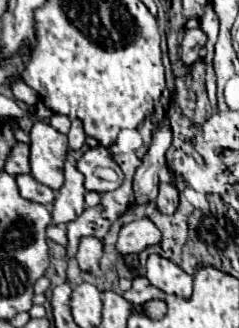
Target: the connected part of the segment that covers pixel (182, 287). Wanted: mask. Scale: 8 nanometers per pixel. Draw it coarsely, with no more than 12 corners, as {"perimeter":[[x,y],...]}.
{"perimeter":[[152,253],[146,277],[164,293],[192,295],[192,275]]}

